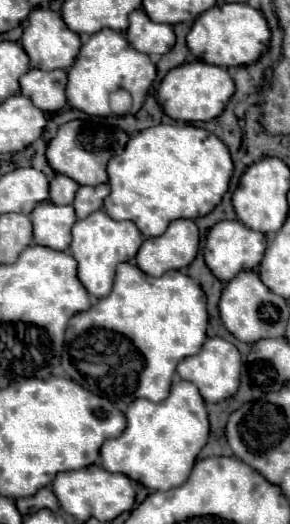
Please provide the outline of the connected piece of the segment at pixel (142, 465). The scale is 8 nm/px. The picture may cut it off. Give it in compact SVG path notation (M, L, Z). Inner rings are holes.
M186 380L172 386L170 396L162 404L136 398L126 410L126 430L118 438L102 444L102 466L108 472L120 472L144 484L150 490L170 490L182 486L196 456L208 440L208 414L198 388Z

